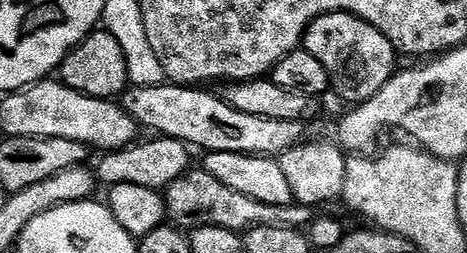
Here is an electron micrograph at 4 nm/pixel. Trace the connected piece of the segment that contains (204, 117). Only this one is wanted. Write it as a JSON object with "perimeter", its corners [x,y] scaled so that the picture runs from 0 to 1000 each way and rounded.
{"perimeter":[[[353,324],[338,340],[289,340],[276,344],[261,383],[261,407],[270,451],[302,510],[319,506],[319,526],[334,538],[353,538],[385,553],[413,589],[430,585],[430,605],[482,601],[484,609],[535,609],[537,617],[580,617],[597,625],[608,605],[632,585],[636,569],[653,549],[651,490],[645,478],[593,482],[589,466],[552,466],[544,451],[518,451],[518,435],[501,435],[482,403],[478,375],[463,379],[437,340],[405,340],[400,332],[373,332]]]}

